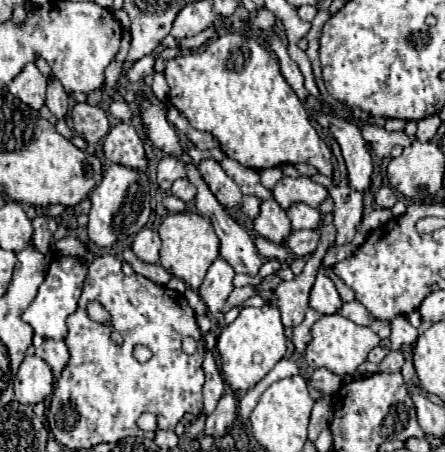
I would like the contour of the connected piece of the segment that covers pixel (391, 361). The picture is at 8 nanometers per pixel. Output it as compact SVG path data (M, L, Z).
M404 350L388 352L388 356L380 362L380 372L398 372L404 366L406 356L408 356L408 352L404 352Z

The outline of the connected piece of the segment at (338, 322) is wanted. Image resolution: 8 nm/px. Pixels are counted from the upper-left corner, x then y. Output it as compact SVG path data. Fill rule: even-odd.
M330 314L314 322L310 330L310 342L306 344L306 350L304 350L304 360L308 362L308 366L316 370L326 368L334 374L344 376L344 374L352 374L366 360L368 352L378 344L380 344L380 338L370 328L358 326L340 314Z

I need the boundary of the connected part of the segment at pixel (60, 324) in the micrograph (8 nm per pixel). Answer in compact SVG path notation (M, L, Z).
M58 256L50 264L50 268L46 272L46 278L40 284L38 296L26 308L26 312L22 314L22 320L32 326L34 334L40 334L44 338L54 338L54 340L62 340L66 336L66 318L72 312L76 312L76 308L78 308L78 300L80 300L84 278L86 278L86 270L84 270L84 266L80 264L78 258Z

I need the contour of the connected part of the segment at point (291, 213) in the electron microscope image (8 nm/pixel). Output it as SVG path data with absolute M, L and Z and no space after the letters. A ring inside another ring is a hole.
M296 202L292 204L288 210L286 210L290 222L292 222L292 230L306 230L306 228L318 228L320 220L322 220L322 214L320 210L308 206L308 204L302 204L302 202Z

